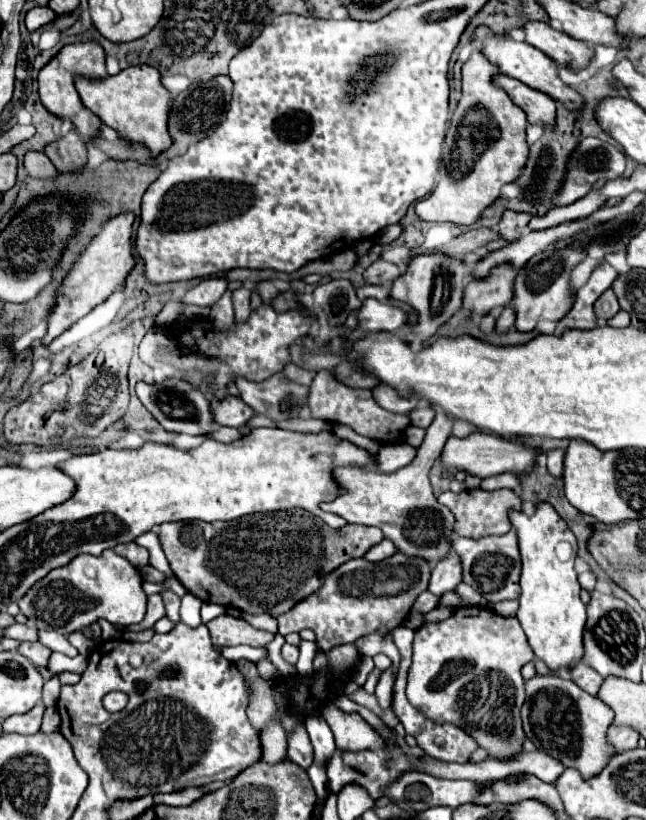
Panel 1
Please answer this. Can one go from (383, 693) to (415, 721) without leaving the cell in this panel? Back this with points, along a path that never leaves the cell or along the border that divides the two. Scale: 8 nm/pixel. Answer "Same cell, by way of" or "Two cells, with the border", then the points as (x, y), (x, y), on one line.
Two cells, with the border (389, 707), (391, 705), (392, 689), (396, 680), (396, 673)

